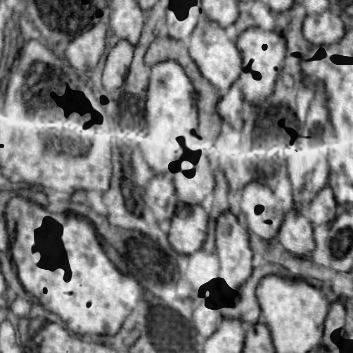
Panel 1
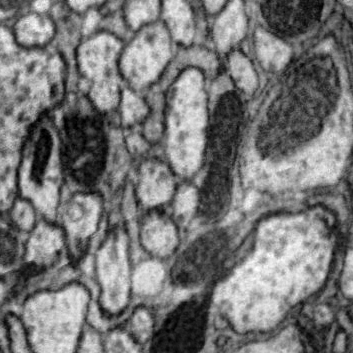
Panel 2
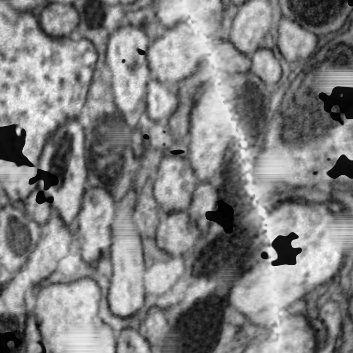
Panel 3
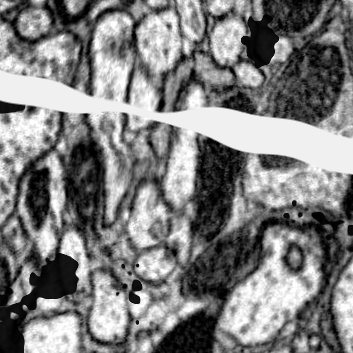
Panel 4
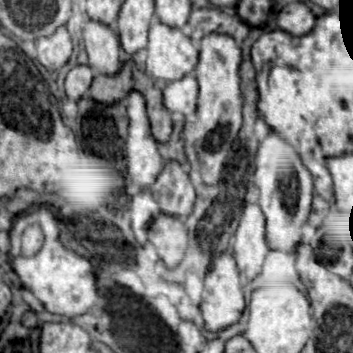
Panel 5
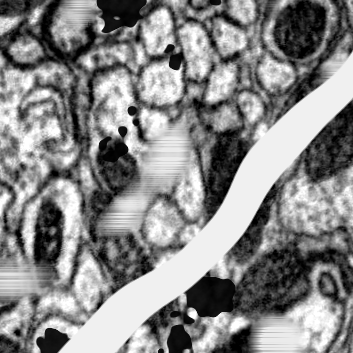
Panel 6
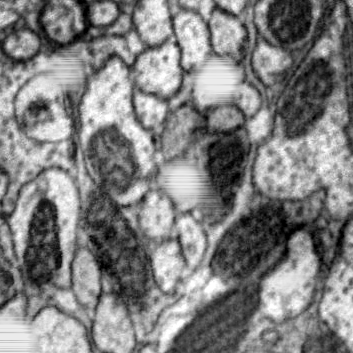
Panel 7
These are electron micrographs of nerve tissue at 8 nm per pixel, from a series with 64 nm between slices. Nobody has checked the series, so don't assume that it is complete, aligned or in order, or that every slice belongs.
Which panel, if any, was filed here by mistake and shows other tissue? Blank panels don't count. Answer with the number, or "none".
none

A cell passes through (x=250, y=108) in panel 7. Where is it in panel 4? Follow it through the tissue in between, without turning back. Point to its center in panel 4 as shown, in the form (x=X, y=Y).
(x=248, y=75)

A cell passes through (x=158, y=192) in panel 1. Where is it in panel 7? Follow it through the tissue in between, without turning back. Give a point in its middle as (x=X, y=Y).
(x=190, y=235)

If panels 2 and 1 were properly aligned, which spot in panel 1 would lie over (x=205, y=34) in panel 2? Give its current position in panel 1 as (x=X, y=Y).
(x=153, y=34)

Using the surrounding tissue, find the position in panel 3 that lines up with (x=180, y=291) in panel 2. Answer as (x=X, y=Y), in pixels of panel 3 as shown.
(x=194, y=285)

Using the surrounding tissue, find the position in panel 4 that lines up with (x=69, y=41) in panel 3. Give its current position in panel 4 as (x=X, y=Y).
(x=48, y=40)

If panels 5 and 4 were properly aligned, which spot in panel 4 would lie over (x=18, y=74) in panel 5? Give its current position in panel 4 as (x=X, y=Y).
(x=310, y=69)

